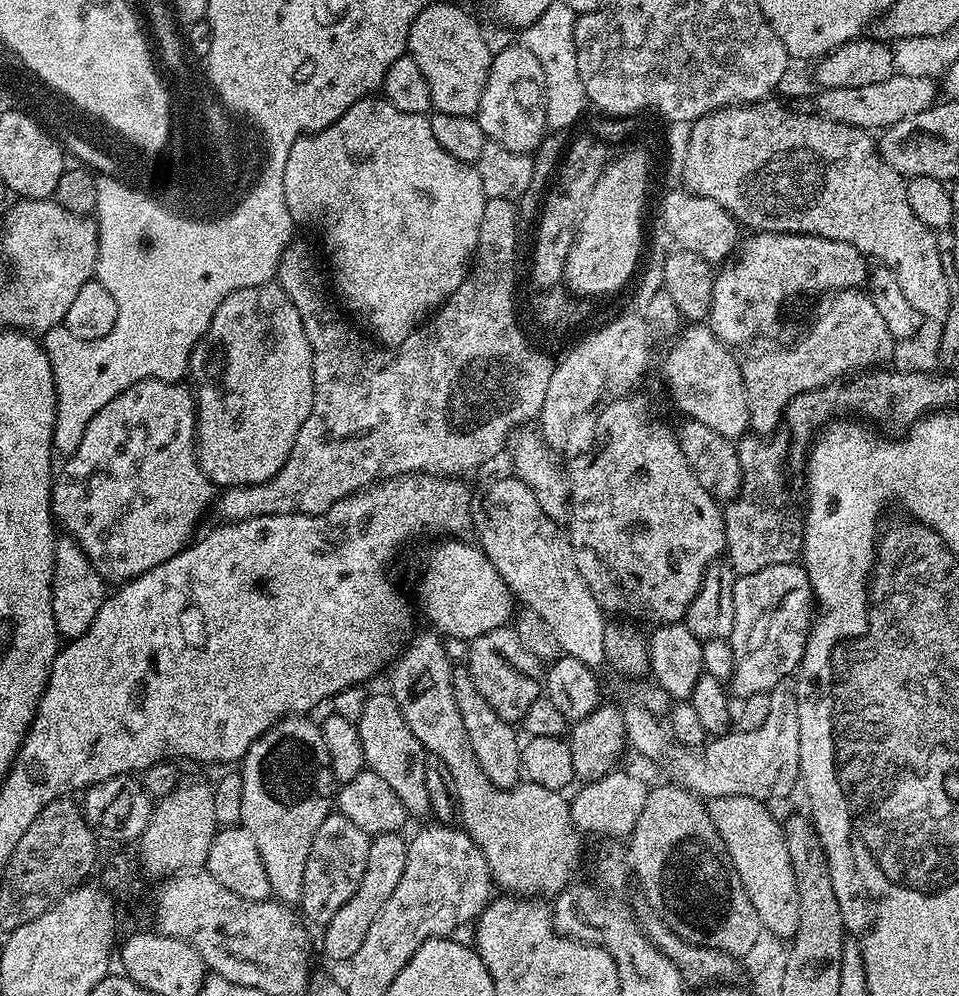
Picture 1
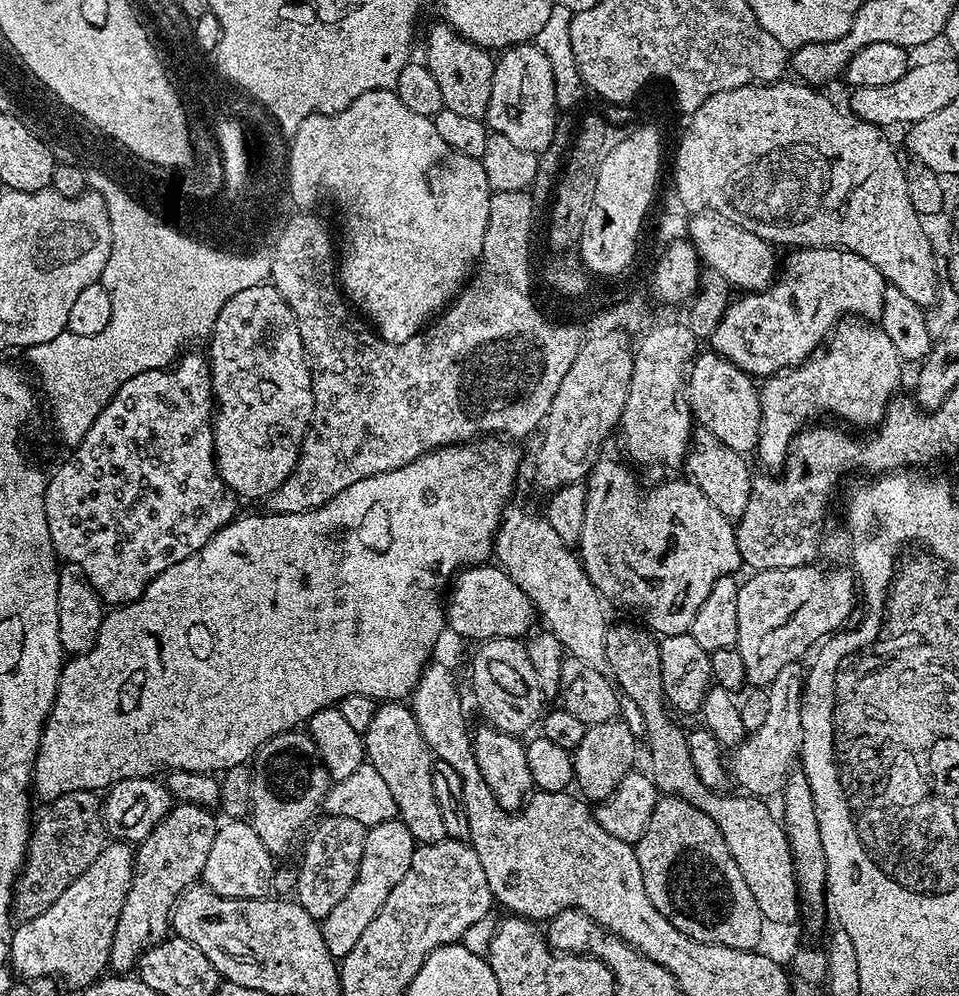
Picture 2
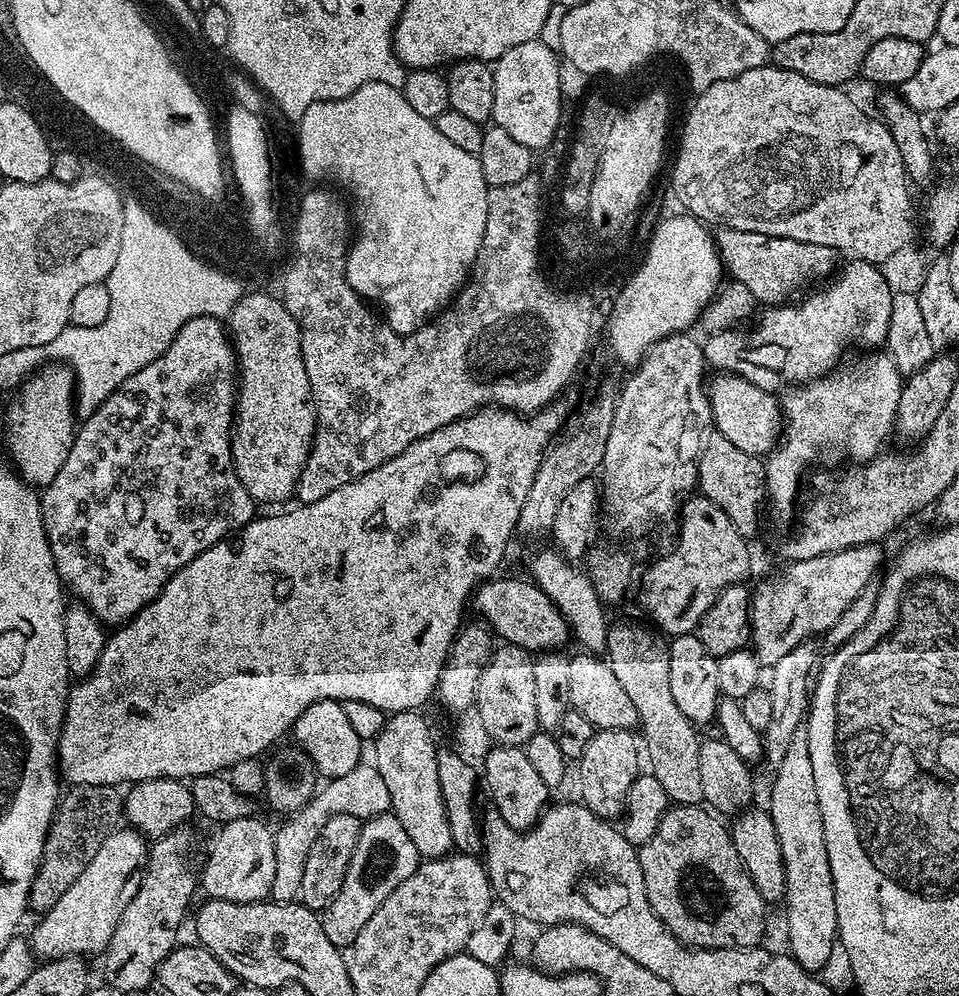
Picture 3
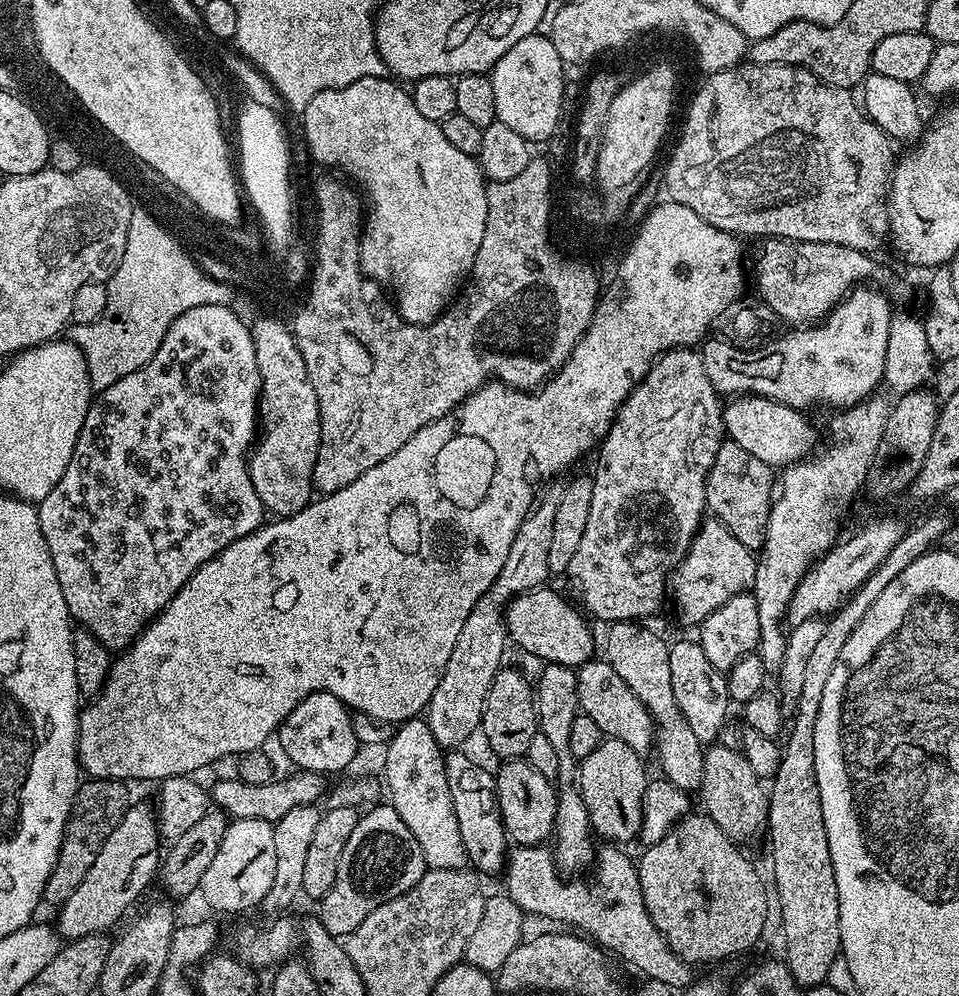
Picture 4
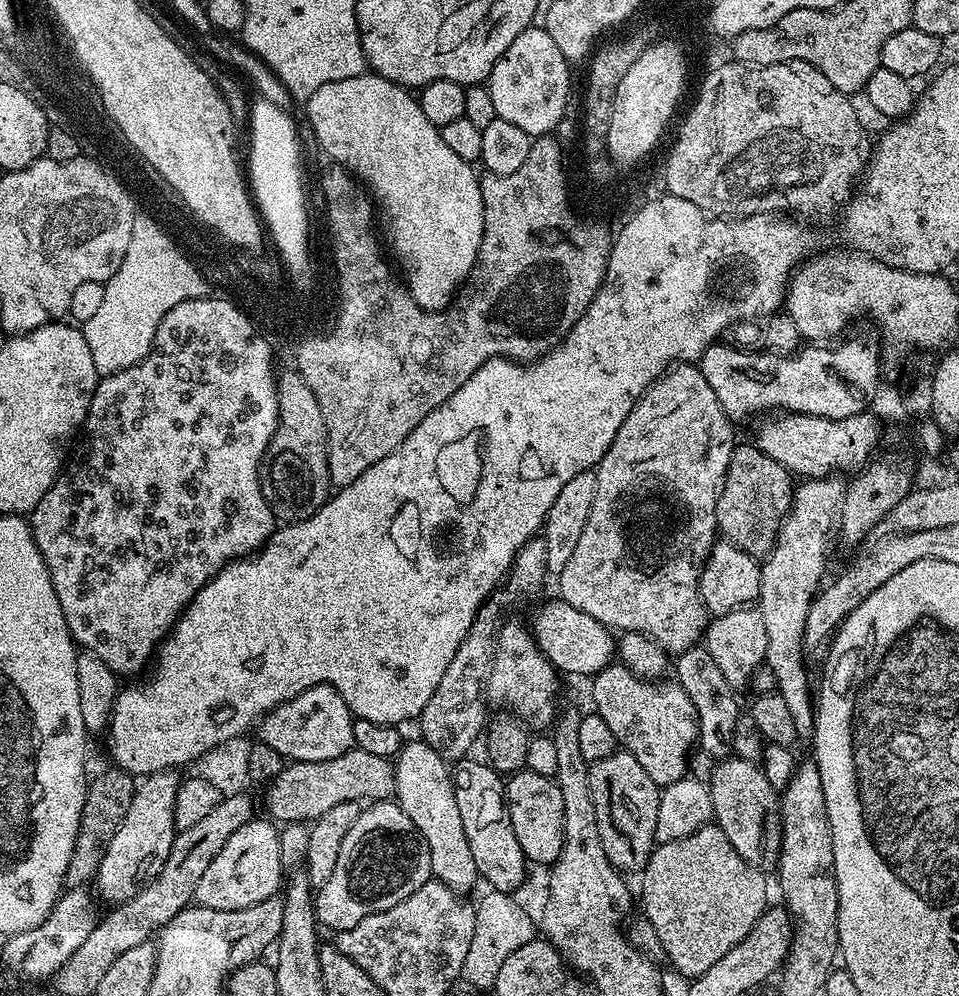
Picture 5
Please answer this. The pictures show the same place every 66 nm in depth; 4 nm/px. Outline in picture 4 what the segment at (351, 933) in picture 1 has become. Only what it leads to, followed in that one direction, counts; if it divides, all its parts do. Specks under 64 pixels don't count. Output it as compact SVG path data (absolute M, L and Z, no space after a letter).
M380 802L369 807L361 815L358 826L354 826L354 834L350 834L346 850L342 850L342 862L338 862L338 878L334 878L334 886L330 886L324 899L319 901L320 925L334 937L343 938L350 935L355 928L362 926L362 922L366 922L370 914L374 914L374 910L378 910L378 906L406 894L406 890L410 890L424 877L425 871L422 846L418 846L414 834L410 834L410 826L402 822L398 810L394 810L388 802Z

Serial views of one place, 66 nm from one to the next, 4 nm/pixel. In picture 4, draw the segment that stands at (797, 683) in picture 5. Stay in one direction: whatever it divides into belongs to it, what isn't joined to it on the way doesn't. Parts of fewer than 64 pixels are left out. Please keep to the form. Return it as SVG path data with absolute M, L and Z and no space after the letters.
M873 394L852 408L837 411L837 416L828 424L832 445L825 452L817 451L799 464L787 465L779 473L778 491L772 501L766 538L758 552L751 586L758 602L758 655L768 670L784 667L786 632L780 629L780 623L785 623L794 590L798 590L808 569L837 543L841 535L844 500L854 499L856 491L865 487L868 472L876 463L878 442L882 442L889 411L889 401L884 401L880 394Z

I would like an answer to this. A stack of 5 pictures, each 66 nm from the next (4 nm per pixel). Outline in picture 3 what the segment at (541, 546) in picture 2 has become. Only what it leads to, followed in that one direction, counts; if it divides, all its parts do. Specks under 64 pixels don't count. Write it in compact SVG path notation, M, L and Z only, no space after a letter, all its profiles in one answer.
M549 548L548 551L537 554L530 576L534 583L555 602L556 608L568 623L571 635L585 647L583 649L592 654L600 654L607 649L610 627L604 614L606 608L594 590L591 580L583 571L578 572L575 568L577 567L564 559L561 554Z

